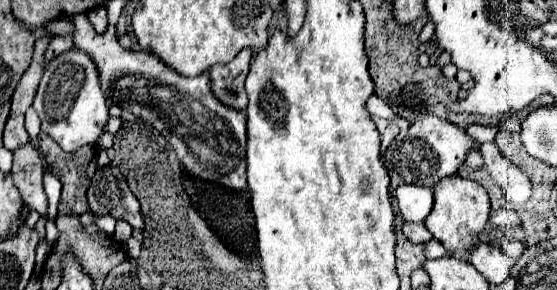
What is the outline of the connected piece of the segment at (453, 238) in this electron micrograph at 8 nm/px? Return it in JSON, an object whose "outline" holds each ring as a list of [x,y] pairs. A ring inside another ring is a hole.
{"outline":[[[459,174],[449,176],[447,180],[439,180],[433,188],[435,204],[431,214],[425,220],[427,230],[453,254],[463,254],[473,248],[473,240],[485,228],[489,220],[489,196],[487,190],[469,178],[461,178]]]}

